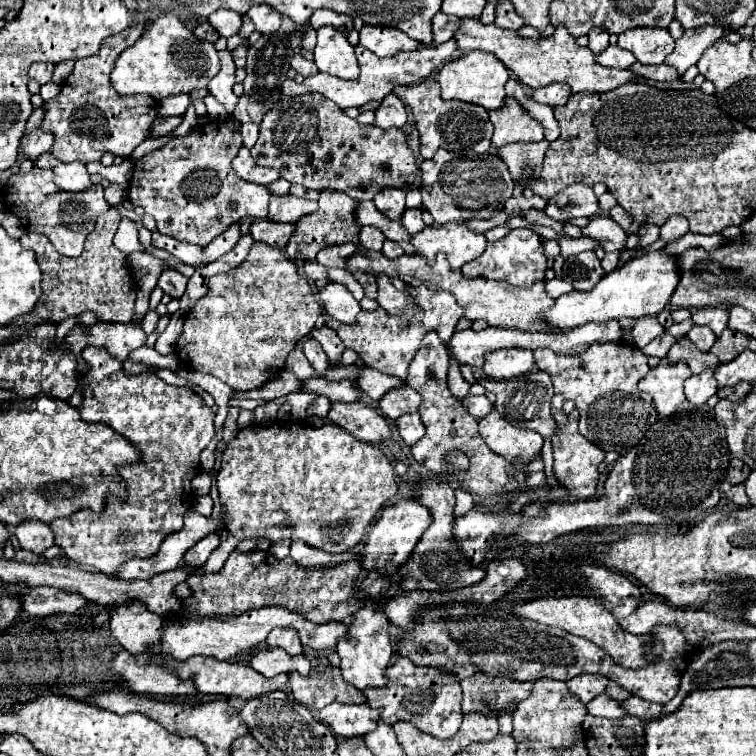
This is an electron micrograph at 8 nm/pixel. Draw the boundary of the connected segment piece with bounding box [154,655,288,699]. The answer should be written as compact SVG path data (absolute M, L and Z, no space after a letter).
M154 655L156 661L162 661L162 663L168 663L174 665L174 669L178 671L178 675L182 679L188 679L194 675L194 685L200 693L206 693L206 695L226 695L226 697L240 697L240 699L254 699L254 697L260 697L260 695L266 695L266 693L272 693L276 689L282 689L288 681L288 675L278 675L274 679L266 679L262 677L260 673L256 673L252 667L248 665L240 665L240 663L226 663L226 661L216 661L212 657L190 657L188 661L180 663L180 661L174 661L170 655Z

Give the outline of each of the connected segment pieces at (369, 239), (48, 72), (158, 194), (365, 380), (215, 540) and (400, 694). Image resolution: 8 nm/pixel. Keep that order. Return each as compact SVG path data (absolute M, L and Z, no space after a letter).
M362 227L360 231L360 243L362 247L366 249L372 249L372 251L380 251L382 249L382 243L384 243L384 233L376 227Z
M34 63L30 67L30 77L36 79L38 83L48 83L52 79L52 71L54 71L52 63Z
M212 121L208 125L202 125L202 129L192 129L192 133L184 137L172 137L166 145L134 163L134 173L130 179L130 203L142 207L148 215L152 215L160 233L200 247L206 247L230 225L242 223L246 217L266 219L270 189L240 179L232 169L232 159L236 157L240 147L240 129L232 121Z
M364 367L360 377L356 379L356 383L374 401L378 401L386 391L404 385L404 381L400 381L396 377L388 377L386 373L380 373L380 371L372 369L372 367Z
M214 533L214 535L208 535L204 537L204 541L198 541L186 555L184 555L184 561L190 563L190 565L204 565L204 561L210 557L210 553L220 545L220 535Z
M398 659L386 671L388 685L384 689L364 689L366 703L382 709L382 721L394 725L398 721L410 721L420 731L438 739L454 737L462 723L462 689L454 675L440 673L430 667L416 667L410 659Z

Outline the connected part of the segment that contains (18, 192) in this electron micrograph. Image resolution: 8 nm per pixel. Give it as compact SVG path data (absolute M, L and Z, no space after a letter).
M32 167L32 171L28 173L16 173L8 179L2 191L2 201L6 209L20 219L24 229L46 235L60 255L78 257L84 249L88 233L92 233L96 225L96 217L106 213L110 209L110 203L106 203L104 189L100 185L92 185L88 191L82 193L70 193L60 191L52 181L52 177L54 177L52 169L38 167Z

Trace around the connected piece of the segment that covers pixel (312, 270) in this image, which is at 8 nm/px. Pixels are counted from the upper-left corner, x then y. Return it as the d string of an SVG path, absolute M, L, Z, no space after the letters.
M312 261L312 263L304 263L304 265L302 265L302 271L304 271L304 275L310 277L312 281L316 281L316 279L328 279L328 275L326 275L326 267L322 267L322 265L316 263L316 261Z

